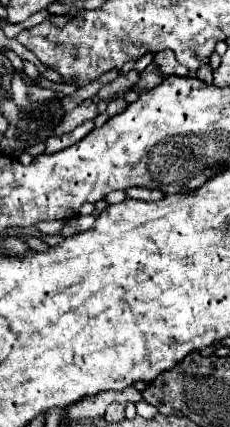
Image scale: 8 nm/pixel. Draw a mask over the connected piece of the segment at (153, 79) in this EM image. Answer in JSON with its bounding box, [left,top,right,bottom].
[134,63,162,93]

